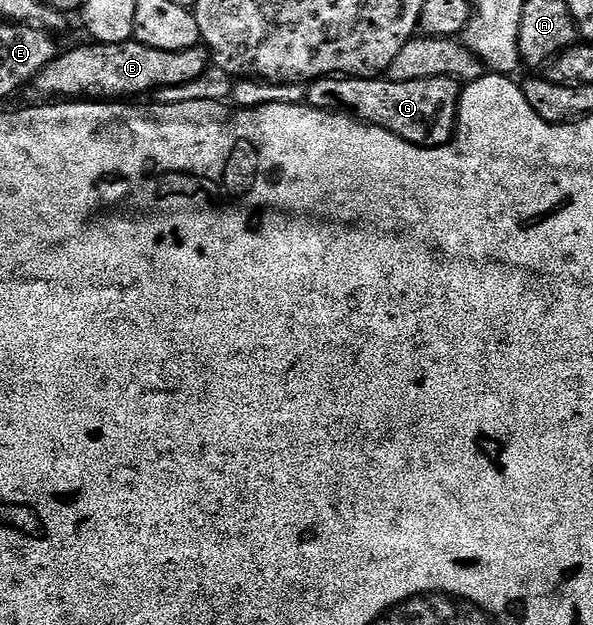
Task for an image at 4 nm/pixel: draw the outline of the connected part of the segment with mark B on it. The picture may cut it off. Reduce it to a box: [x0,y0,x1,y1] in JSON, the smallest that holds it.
[33,39,211,99]

